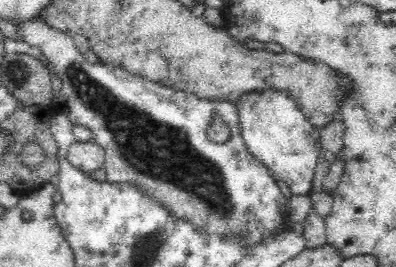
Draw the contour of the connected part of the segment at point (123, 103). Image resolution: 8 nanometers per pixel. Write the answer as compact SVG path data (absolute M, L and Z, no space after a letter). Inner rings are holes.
M42 17L34 23L18 23L16 28L20 41L30 47L38 47L61 80L62 88L54 97L53 104L60 107L60 113L64 113L73 125L88 127L93 141L104 149L106 161L103 168L109 183L135 185L143 195L159 201L172 216L189 221L204 234L228 236L232 232L242 232L247 243L256 243L272 236L283 223L287 199L269 170L248 153L241 137L240 114L235 103L198 98L196 94L172 90L170 86L160 85L150 78L128 73L120 66L107 66L101 62L92 64L80 53L71 37L49 27ZM213 119L225 121L231 129L231 137L223 145L208 138L208 126Z

